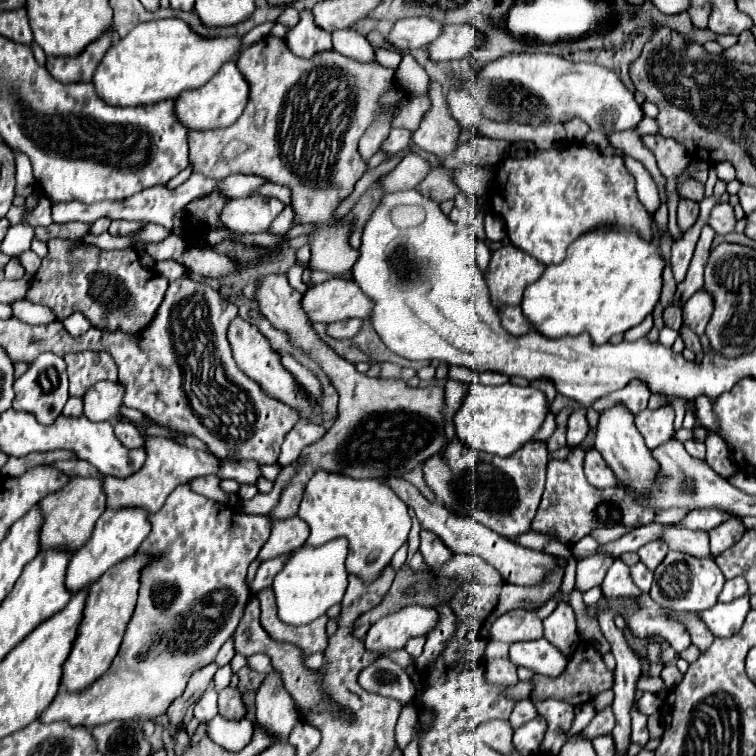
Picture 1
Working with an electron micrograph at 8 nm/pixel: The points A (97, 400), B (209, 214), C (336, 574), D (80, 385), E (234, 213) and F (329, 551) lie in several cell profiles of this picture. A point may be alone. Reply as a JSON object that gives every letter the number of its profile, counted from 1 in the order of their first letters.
{"A":1,"B":2,"C":3,"D":4,"E":5,"F":3}

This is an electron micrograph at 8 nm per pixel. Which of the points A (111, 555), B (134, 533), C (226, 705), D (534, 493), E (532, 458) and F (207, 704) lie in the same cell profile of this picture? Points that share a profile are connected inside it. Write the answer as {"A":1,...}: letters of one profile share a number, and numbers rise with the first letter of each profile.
{"A":1,"B":1,"C":2,"D":3,"E":3,"F":4}

